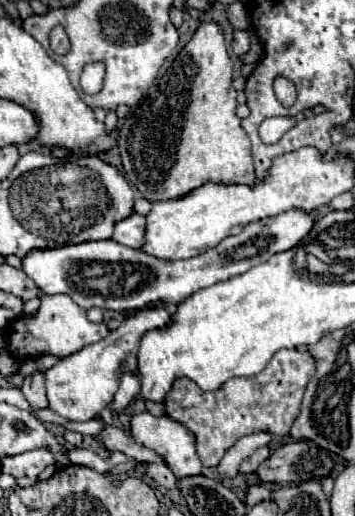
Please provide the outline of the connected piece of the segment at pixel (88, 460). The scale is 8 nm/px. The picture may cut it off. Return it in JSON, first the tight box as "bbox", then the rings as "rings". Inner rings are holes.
{"bbox":[69,447,126,474],"rings":[[[82,447],[70,450],[69,458],[71,464],[89,467],[101,474],[107,473],[116,464],[122,464],[126,460],[124,454],[120,452],[114,452],[112,458],[102,459],[94,452]]]}

